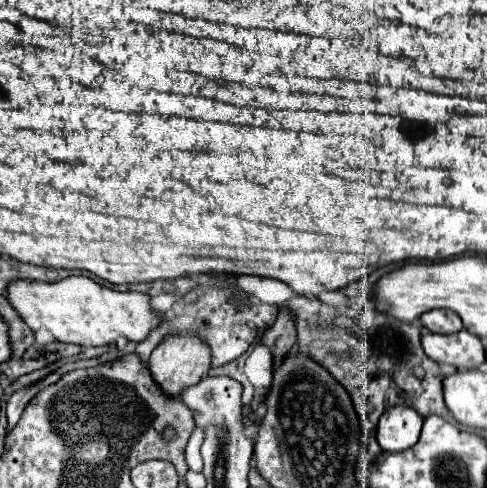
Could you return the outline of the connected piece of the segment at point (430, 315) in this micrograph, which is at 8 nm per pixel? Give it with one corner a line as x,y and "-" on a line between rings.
429,310
419,320
429,332
435,334
453,334
463,330
461,318
453,310

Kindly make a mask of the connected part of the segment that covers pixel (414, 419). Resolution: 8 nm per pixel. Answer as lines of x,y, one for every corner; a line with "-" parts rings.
407,406
387,410
377,424
377,442
383,452
401,452
419,440
423,418

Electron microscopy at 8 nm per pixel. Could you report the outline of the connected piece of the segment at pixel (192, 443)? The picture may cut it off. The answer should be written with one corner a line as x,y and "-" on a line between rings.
195,428
189,442
187,442
187,448
185,448
185,460
187,460
187,466
195,472
201,472
203,468
203,460
201,460
201,454
199,454
199,448
201,448
201,442
203,442
203,430
201,428

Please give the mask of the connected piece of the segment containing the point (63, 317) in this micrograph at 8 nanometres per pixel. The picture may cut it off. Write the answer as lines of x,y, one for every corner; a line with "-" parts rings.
69,276
55,284
37,280
13,280
7,284
5,296
33,332
47,328
59,342
73,342
81,346
111,344
119,336
135,342
145,340
149,330
159,320
159,314
149,308
147,294
111,290
99,286
87,276

